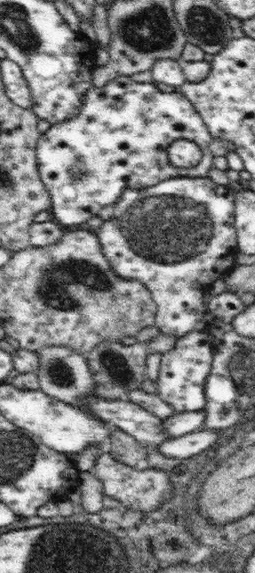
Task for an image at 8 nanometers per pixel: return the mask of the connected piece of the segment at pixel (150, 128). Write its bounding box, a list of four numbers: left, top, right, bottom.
[36,77,213,225]

